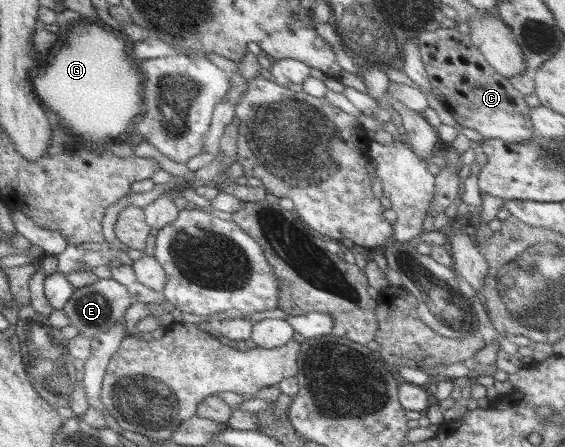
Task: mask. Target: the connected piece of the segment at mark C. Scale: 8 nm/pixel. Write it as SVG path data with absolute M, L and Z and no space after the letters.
M457 27L439 28L421 32L413 41L418 45L418 51L425 64L432 95L443 104L459 125L476 131L484 140L502 140L509 144L521 144L533 138L533 125L529 119L531 108L525 101L525 96L513 88L507 77L495 73L469 35L461 34Z

